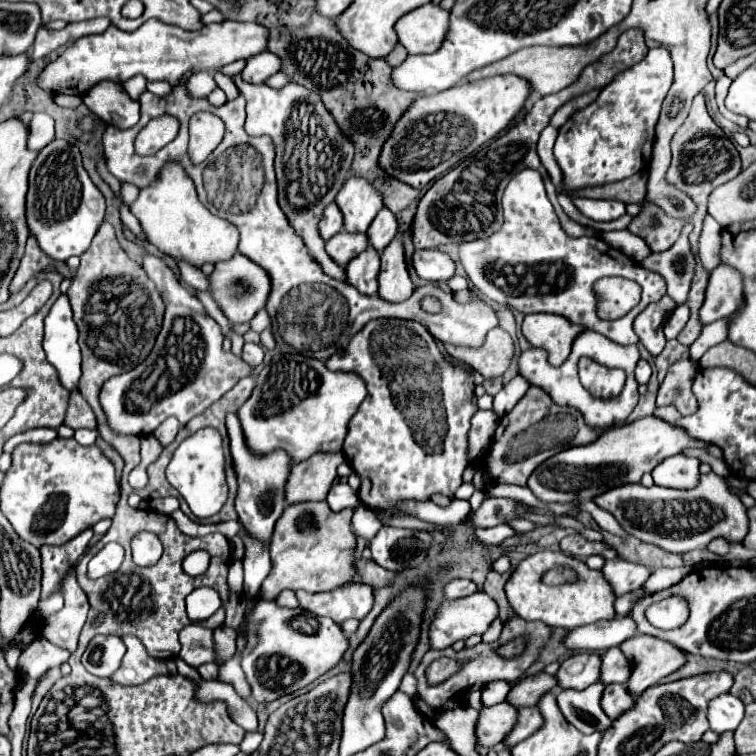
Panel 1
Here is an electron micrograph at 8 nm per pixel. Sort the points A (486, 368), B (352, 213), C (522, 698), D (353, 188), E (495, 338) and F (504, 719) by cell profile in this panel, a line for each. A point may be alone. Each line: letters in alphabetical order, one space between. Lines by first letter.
A E
B D
C
F

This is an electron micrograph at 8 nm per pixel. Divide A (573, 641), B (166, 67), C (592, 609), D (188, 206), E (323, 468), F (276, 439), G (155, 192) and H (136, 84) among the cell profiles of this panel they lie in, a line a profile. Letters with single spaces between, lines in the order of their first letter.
A
B
C
D G
E
F
H

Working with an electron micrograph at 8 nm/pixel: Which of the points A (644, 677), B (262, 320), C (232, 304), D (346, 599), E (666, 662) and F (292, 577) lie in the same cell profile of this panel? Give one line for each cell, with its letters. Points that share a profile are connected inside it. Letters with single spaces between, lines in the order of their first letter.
A E
B
C
D
F

